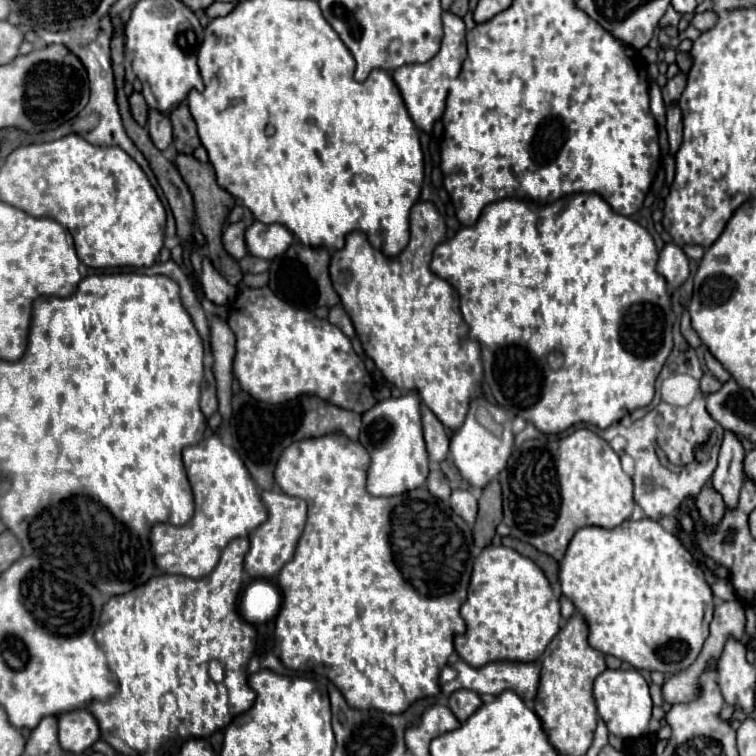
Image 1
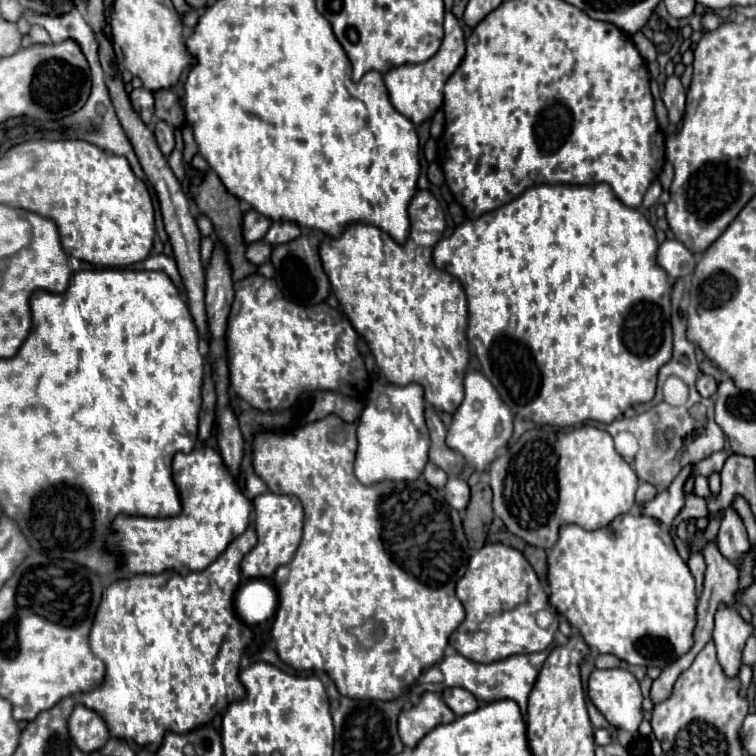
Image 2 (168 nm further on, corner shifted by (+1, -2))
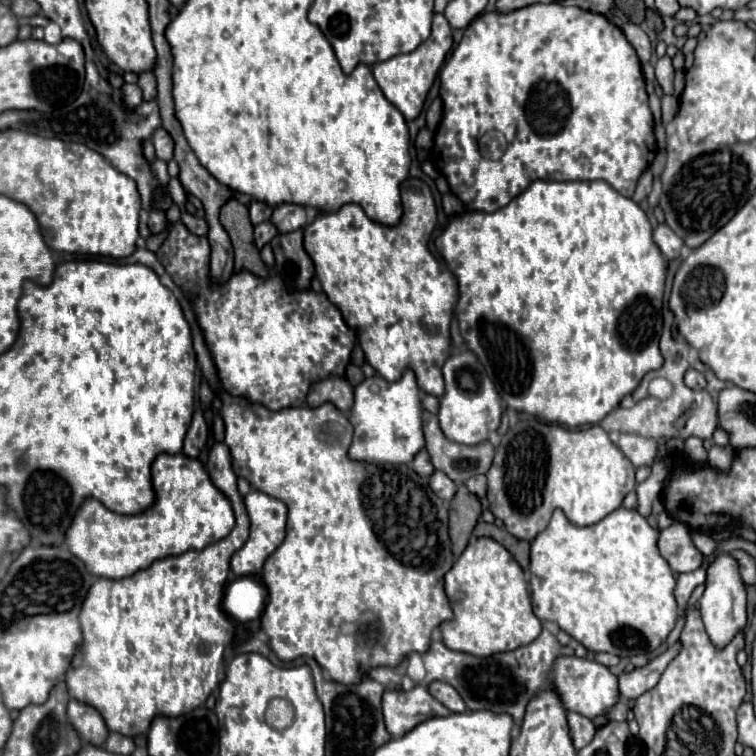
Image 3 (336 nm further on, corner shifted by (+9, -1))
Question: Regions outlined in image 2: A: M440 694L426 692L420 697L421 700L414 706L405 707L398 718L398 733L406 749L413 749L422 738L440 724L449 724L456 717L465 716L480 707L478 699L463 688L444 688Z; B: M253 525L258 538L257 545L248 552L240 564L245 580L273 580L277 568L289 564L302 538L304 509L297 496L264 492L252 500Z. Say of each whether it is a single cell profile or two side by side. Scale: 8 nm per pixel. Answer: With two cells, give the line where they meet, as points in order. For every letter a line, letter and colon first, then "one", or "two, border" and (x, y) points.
A: two, border (439, 694), (442, 701), (453, 712), (455, 717)
B: one

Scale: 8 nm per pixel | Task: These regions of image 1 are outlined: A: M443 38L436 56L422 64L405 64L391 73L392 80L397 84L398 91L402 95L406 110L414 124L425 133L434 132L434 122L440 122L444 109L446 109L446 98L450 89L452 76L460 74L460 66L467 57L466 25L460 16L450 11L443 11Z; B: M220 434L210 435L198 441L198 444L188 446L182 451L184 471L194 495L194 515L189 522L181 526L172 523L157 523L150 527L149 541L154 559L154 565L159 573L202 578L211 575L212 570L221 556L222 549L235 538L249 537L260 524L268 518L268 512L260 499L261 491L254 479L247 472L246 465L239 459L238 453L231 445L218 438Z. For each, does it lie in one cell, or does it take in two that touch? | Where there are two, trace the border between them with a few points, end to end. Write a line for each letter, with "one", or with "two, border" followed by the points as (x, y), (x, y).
A: one
B: one

